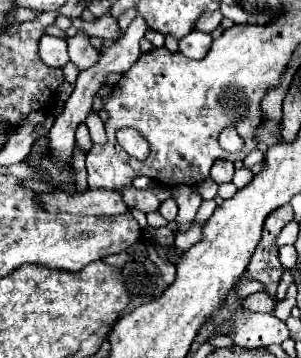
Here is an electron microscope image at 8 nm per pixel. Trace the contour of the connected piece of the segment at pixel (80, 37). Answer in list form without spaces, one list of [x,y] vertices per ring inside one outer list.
[[[78,32],[74,38],[68,40],[68,54],[70,54],[70,62],[74,62],[78,70],[90,68],[100,58],[100,52],[92,48],[90,38],[84,32]]]

